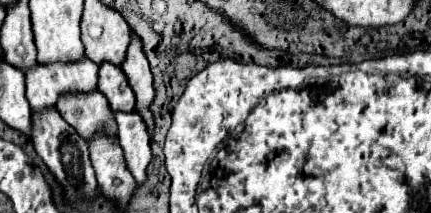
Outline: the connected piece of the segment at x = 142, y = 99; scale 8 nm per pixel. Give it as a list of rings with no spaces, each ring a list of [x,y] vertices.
[[[130,33],[130,45],[126,49],[126,59],[122,61],[122,71],[128,77],[128,83],[136,95],[136,109],[146,117],[148,131],[152,133],[154,129],[154,119],[152,113],[148,111],[148,105],[154,97],[154,87],[152,87],[152,73],[148,67],[148,59],[142,51],[142,39],[136,33]]]

